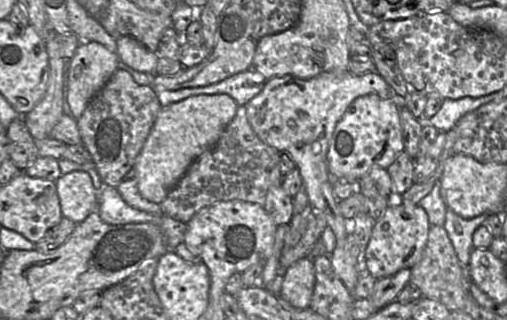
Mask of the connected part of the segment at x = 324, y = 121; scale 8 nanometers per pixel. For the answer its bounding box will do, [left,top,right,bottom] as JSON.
[245,71,397,296]

